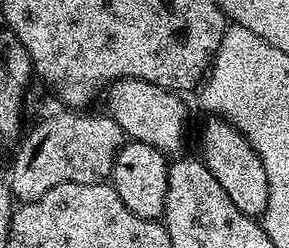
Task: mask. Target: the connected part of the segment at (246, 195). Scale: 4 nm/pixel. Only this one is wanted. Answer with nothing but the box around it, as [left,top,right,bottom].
[199,118,268,218]

